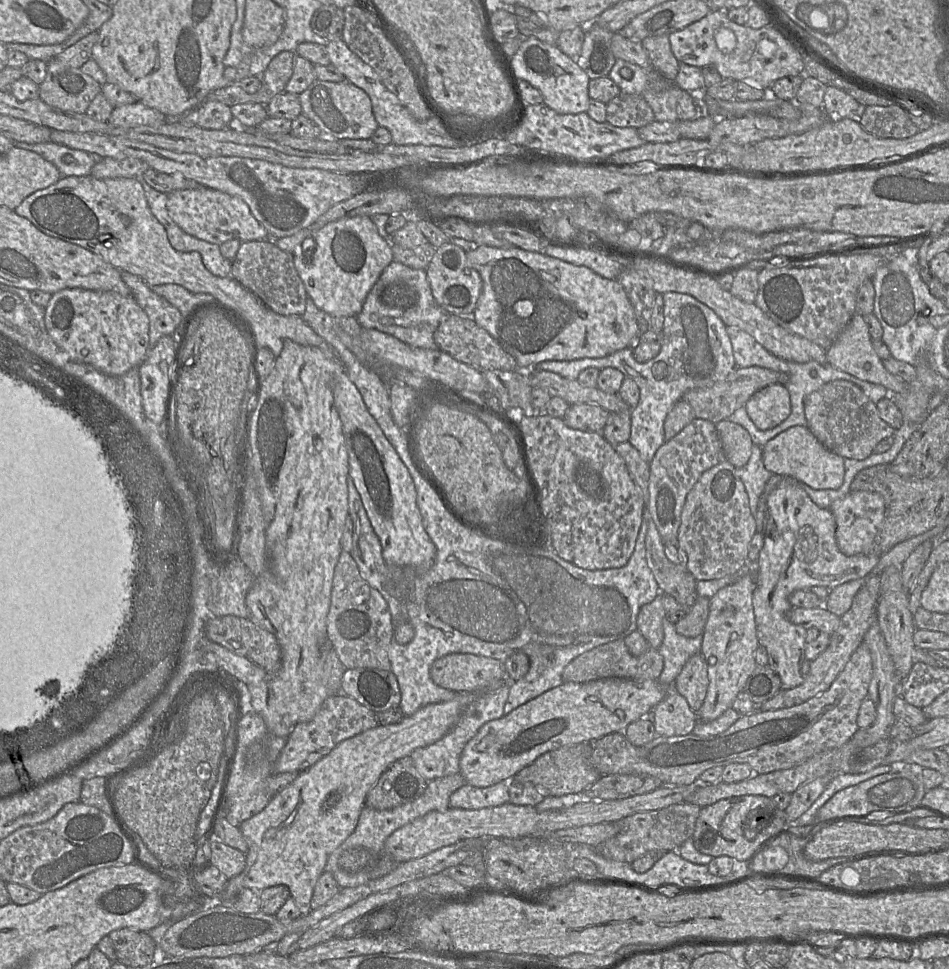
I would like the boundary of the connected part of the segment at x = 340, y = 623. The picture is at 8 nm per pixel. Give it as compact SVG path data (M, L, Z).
M342 550L334 570L327 634L346 669L374 668L391 671L388 648L393 639L393 620L382 595L360 574L351 553Z

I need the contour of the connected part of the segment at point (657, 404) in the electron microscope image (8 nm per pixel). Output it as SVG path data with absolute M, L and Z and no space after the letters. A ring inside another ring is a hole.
M667 292L662 296L664 302L663 343L659 354L646 363L637 362L633 355L633 347L629 346L602 358L544 361L527 370L550 371L567 379L577 380L579 374L586 368L593 367L602 370L611 367L621 371L625 377L632 378L639 387L640 398L636 407L630 408L631 433L628 442L648 463L666 442L664 421L672 407L682 400L683 395L692 389L712 386L725 379L736 368L726 325L710 308L686 294ZM659 362L666 363L668 368L668 375L661 380L656 379L652 372L654 365Z

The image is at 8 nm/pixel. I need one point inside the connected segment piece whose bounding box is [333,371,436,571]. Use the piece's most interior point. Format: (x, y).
(387, 490)

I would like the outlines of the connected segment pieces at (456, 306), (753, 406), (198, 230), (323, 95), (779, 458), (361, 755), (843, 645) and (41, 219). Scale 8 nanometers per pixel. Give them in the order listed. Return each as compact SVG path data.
M453 243L444 244L437 248L426 268L435 301L451 315L472 316L482 292L480 274L469 264L466 254L466 251Z
M771 384L757 391L745 404L754 425L762 431L772 429L791 413L790 395L784 384Z
M204 186L196 189L177 190L167 195L167 210L172 220L184 232L200 240L220 246L232 239L238 239L241 243L244 243L264 240L269 237L265 227L251 213L249 206L237 196Z
M315 80L299 95L302 113L322 131L337 139L370 139L379 127L368 94L348 80L329 82Z
M794 426L778 434L762 447L765 468L774 475L793 479L812 489L839 489L845 476L844 458L826 449L807 426Z
M459 693L455 698L442 703L429 704L411 716L393 725L378 725L352 738L340 742L329 754L311 767L299 773L287 787L275 794L267 806L258 814L243 821L239 828L248 844L245 869L228 880L225 889L216 897L205 898L205 907L225 906L231 908L234 897L246 888L260 892L278 885L284 885L290 892L302 915L311 911L310 901L315 884L325 871L329 856L353 833L360 813L371 788L381 774L395 761L410 756L420 747L431 745L441 739L459 720L463 710L479 693Z
M880 575L871 576L855 595L850 609L840 617L837 630L831 635L828 647L811 661L810 671L799 686L781 689L772 698L757 705L757 710L772 711L801 704L826 691L845 668L852 654L862 643L865 633L877 622L877 604L880 596Z
M92 175L61 178L55 184L30 194L14 209L14 212L27 218L41 232L79 245L99 255L106 263L120 271L127 271L140 277L149 286L177 284L192 293L212 295L219 307L251 328L259 350L268 348L275 357L281 353L285 340L292 340L304 346L332 350L325 340L305 323L302 317L280 315L268 308L254 293L233 277L221 278L213 275L204 266L199 252L175 250L169 242L164 226L152 214L142 185L135 178L97 179Z

